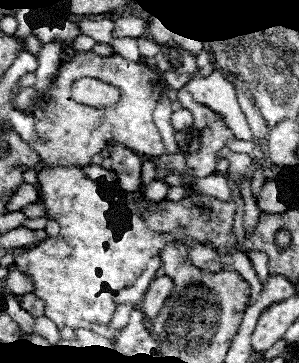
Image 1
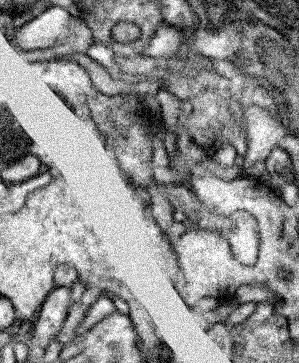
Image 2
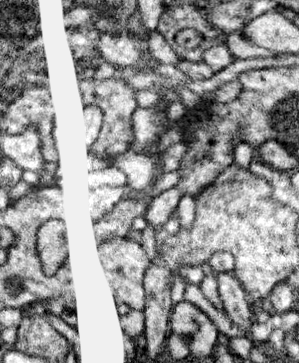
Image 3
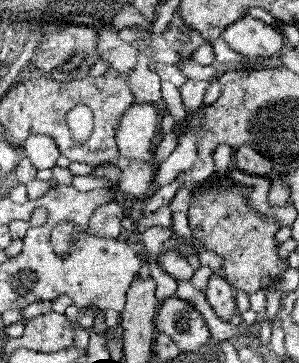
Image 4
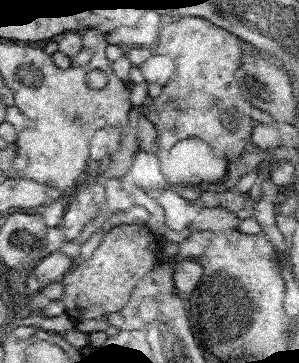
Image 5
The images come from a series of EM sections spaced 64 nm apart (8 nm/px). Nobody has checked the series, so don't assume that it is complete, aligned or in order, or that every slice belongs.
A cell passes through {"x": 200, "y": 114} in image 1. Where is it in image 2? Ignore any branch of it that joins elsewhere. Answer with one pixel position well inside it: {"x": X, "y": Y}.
{"x": 206, "y": 126}

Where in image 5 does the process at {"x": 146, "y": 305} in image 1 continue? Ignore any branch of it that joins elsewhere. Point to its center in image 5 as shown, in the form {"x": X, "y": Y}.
{"x": 186, "y": 274}

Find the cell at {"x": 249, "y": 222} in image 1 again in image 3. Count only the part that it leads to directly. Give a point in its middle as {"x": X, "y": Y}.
{"x": 196, "y": 70}

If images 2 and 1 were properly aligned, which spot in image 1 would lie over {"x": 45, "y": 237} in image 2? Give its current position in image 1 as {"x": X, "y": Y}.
{"x": 91, "y": 261}

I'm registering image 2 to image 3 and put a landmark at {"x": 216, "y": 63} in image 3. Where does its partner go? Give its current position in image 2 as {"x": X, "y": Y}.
{"x": 106, "y": 57}

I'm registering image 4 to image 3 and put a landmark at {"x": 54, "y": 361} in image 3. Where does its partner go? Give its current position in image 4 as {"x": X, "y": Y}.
{"x": 65, "y": 359}

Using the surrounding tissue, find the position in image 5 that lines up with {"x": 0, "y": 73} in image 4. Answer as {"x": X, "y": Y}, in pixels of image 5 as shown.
{"x": 230, "y": 15}

